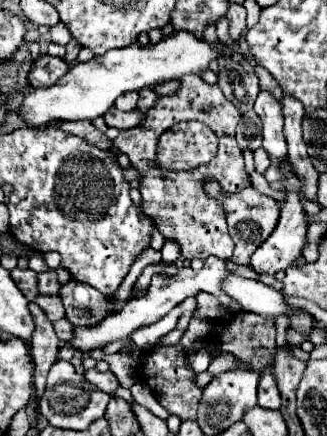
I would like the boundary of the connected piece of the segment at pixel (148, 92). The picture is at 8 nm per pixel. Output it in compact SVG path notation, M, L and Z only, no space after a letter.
M145 87L145 91L139 91L139 101L137 101L137 109L139 109L141 113L147 113L147 111L149 111L151 107L153 107L155 99L157 99L155 91L153 91L153 89L149 89L149 87Z

